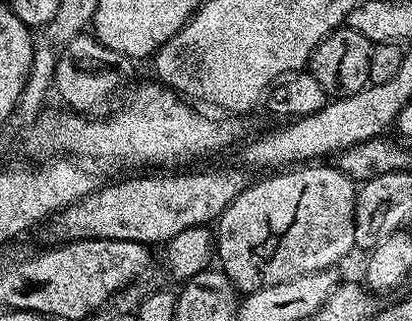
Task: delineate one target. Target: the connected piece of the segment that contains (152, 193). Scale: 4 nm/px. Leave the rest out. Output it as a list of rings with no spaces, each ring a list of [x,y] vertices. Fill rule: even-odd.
[[[242,169],[238,171],[194,171],[191,175],[146,175],[143,179],[122,179],[119,183],[110,183],[107,187],[99,186],[93,191],[89,191],[84,197],[80,197],[75,203],[69,203],[56,215],[49,220],[48,226],[50,231],[55,235],[55,240],[69,241],[71,239],[119,239],[120,241],[136,241],[147,245],[165,245],[172,237],[176,237],[176,233],[184,233],[184,229],[192,229],[193,227],[204,227],[213,224],[218,216],[224,213],[224,209],[228,209],[228,205],[232,205],[232,201],[236,201],[236,197],[240,197],[240,193],[244,193],[244,189],[250,186],[251,176],[246,175],[247,172]]]

